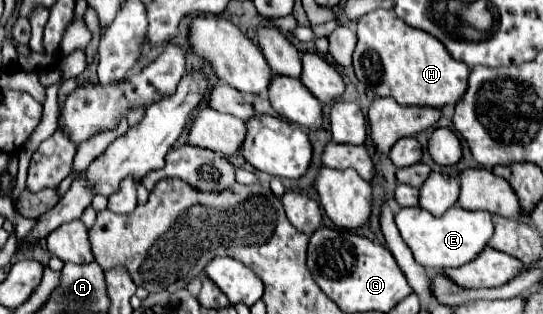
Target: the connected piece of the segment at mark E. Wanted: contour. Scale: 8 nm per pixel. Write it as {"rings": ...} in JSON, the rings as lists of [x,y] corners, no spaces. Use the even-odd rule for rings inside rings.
{"rings":[[[403,207],[395,215],[395,223],[407,247],[413,251],[413,257],[425,269],[447,269],[461,267],[473,261],[493,237],[493,215],[487,211],[467,211],[461,207],[451,207],[445,215],[433,217],[421,207]]]}

